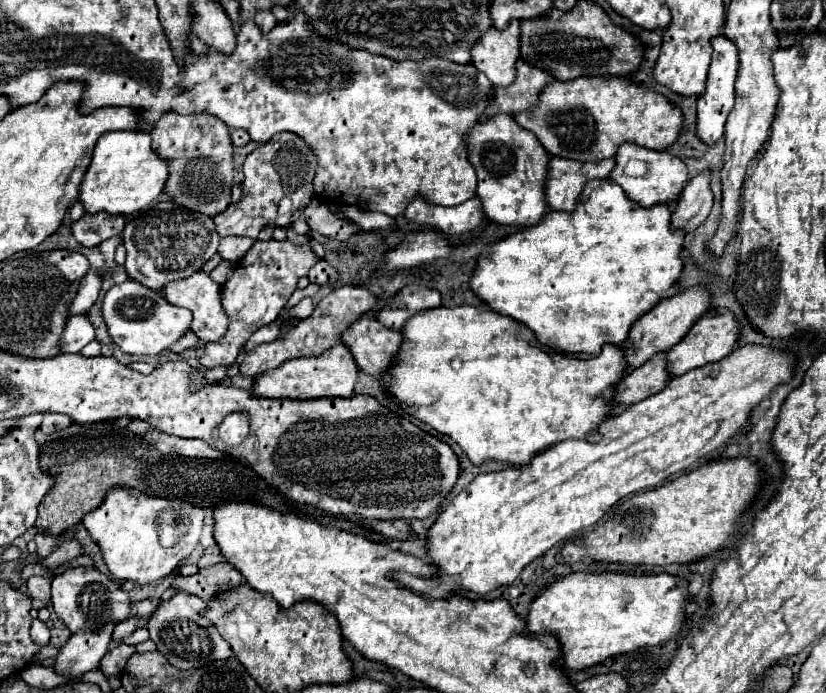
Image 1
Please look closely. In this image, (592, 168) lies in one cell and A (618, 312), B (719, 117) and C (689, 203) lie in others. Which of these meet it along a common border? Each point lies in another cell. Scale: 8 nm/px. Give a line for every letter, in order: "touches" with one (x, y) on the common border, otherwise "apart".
A: touches (580, 196)
B: apart
C: apart

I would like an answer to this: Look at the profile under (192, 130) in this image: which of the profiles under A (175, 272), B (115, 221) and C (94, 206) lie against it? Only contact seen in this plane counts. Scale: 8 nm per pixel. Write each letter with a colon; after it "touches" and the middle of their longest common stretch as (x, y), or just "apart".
A: touches (191, 209)
B: apart
C: touches (161, 156)

